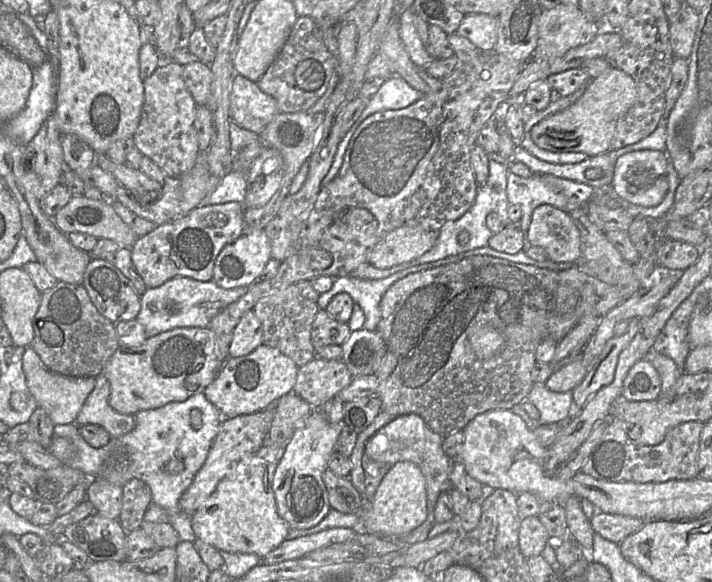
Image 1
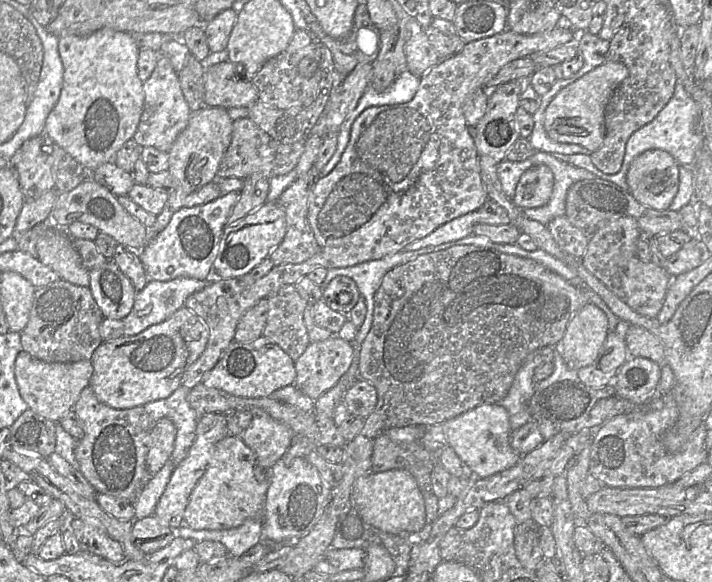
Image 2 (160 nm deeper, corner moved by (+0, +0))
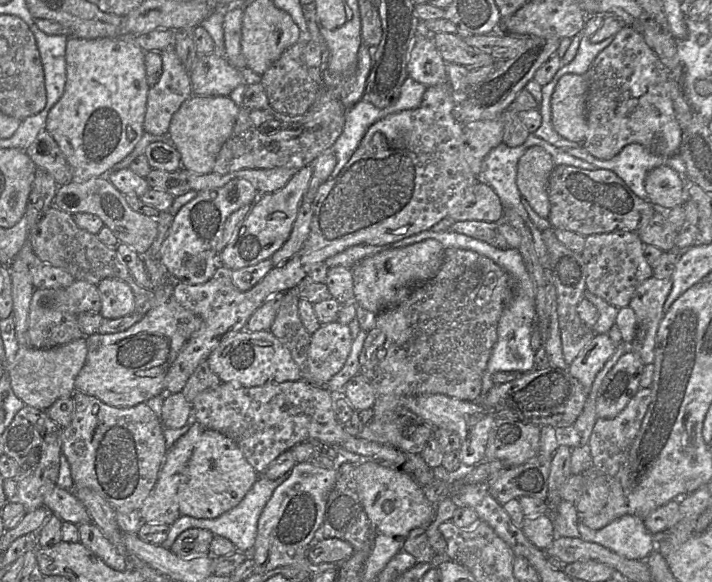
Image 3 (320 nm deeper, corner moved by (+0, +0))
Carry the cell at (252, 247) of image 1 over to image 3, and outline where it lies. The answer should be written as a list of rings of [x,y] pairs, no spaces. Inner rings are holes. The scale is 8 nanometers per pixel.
[[[310,165],[296,171],[280,190],[259,195],[252,209],[239,228],[233,233],[229,243],[219,254],[219,263],[230,270],[238,270],[271,259],[288,240],[298,210],[312,177]]]

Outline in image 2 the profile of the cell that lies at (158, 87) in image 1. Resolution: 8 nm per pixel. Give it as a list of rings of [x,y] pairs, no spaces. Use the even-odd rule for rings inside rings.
[[[159,57],[153,73],[143,82],[143,91],[143,112],[133,140],[141,147],[150,146],[168,153],[178,135],[187,127],[192,112],[181,89],[178,73],[167,57]]]

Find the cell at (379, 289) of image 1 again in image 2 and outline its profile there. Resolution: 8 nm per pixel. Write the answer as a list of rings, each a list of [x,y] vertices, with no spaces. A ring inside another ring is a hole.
[[[428,247],[416,251],[399,251],[393,255],[386,256],[379,260],[364,262],[352,267],[339,269],[330,269],[327,271],[326,278],[320,286],[322,291],[336,277],[345,276],[351,278],[357,285],[361,298],[365,301],[367,312],[366,317],[358,329],[355,341],[353,341],[353,362],[343,376],[345,390],[348,390],[358,377],[359,354],[363,341],[372,325],[374,297],[379,289],[384,276],[397,266],[405,264],[411,260],[418,258],[421,255],[428,254]]]

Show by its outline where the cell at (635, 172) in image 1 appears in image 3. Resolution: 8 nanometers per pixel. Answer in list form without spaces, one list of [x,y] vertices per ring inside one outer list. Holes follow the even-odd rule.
[[[668,166],[650,170],[645,178],[647,200],[657,209],[668,211],[683,205],[681,175]]]

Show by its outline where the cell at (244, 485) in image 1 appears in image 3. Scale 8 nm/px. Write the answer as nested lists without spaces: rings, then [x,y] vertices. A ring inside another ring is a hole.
[[[205,429],[177,490],[180,515],[198,519],[217,518],[236,507],[259,477],[233,440],[217,431]]]

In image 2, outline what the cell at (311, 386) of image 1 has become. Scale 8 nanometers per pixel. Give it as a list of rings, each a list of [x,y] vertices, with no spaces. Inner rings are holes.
[[[336,335],[320,342],[310,342],[304,354],[295,362],[297,389],[316,402],[346,374],[353,362],[353,345]]]

